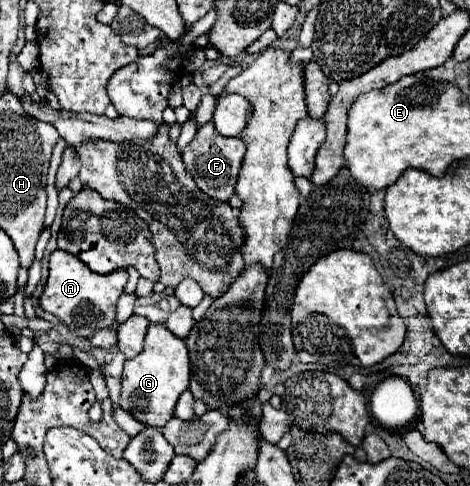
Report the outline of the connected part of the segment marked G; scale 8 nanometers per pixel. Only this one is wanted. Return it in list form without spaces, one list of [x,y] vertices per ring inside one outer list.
[[[152,323],[144,339],[144,349],[134,359],[124,361],[120,407],[144,425],[164,427],[164,423],[174,417],[176,401],[180,393],[188,389],[188,379],[190,359],[184,339],[176,339],[176,335],[172,335],[164,325]]]

